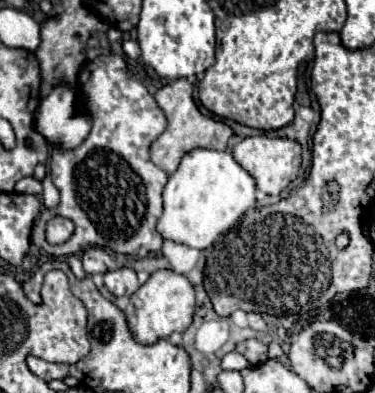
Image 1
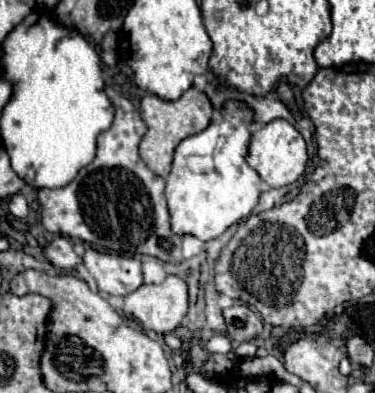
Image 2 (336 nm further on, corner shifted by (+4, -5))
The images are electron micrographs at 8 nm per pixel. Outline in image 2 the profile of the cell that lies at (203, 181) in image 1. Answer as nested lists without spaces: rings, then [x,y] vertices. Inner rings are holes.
[[[227,101],[221,115],[221,123],[211,123],[205,131],[183,139],[175,149],[165,197],[169,203],[171,231],[177,235],[193,235],[201,241],[215,239],[233,223],[249,217],[259,201],[261,177],[245,161],[251,137],[247,125],[253,121],[253,111],[245,103]]]

